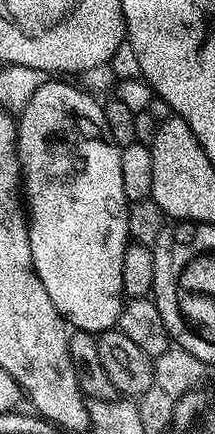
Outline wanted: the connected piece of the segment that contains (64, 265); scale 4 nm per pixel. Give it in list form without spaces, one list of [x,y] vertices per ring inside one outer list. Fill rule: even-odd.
[[[50,80],[33,93],[17,118],[19,132],[19,169],[25,210],[29,215],[27,231],[33,268],[49,292],[57,312],[75,330],[100,335],[118,323],[125,293],[123,261],[129,245],[129,205],[121,184],[121,147],[113,140],[105,124],[102,105],[78,85]]]

